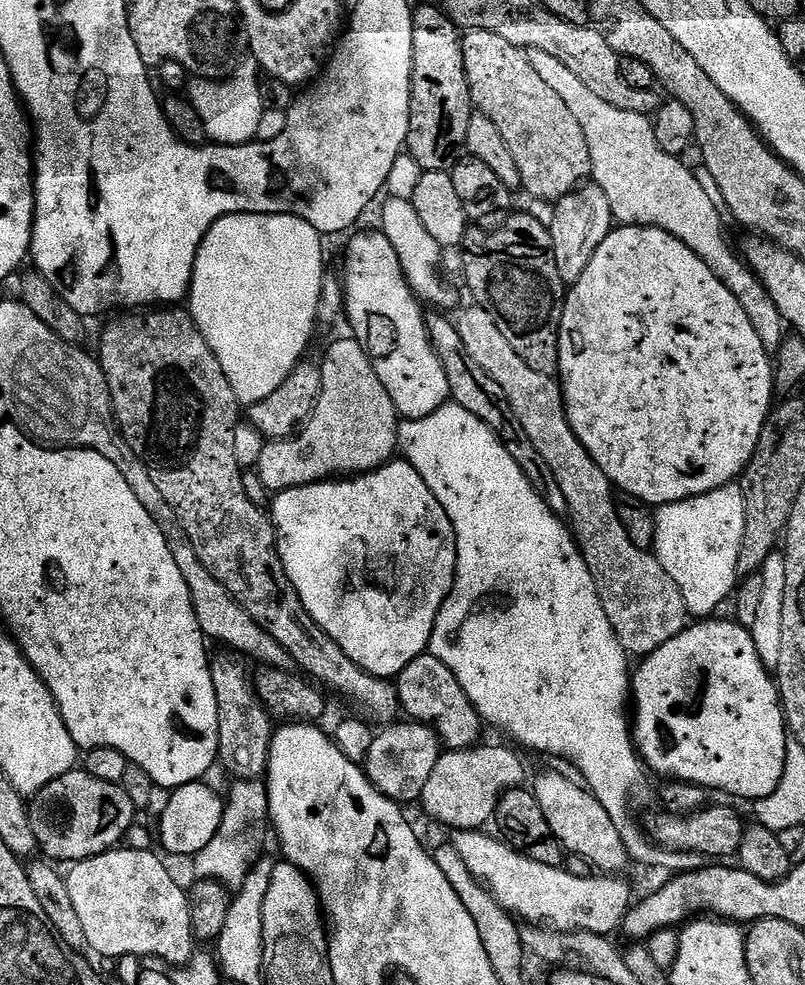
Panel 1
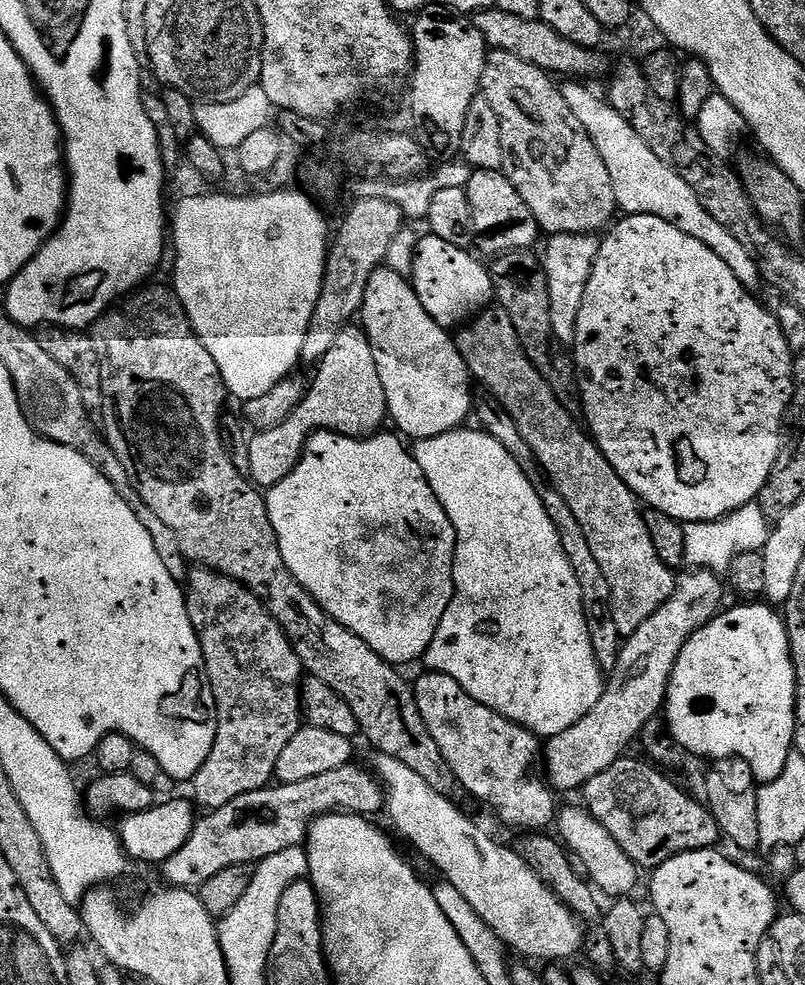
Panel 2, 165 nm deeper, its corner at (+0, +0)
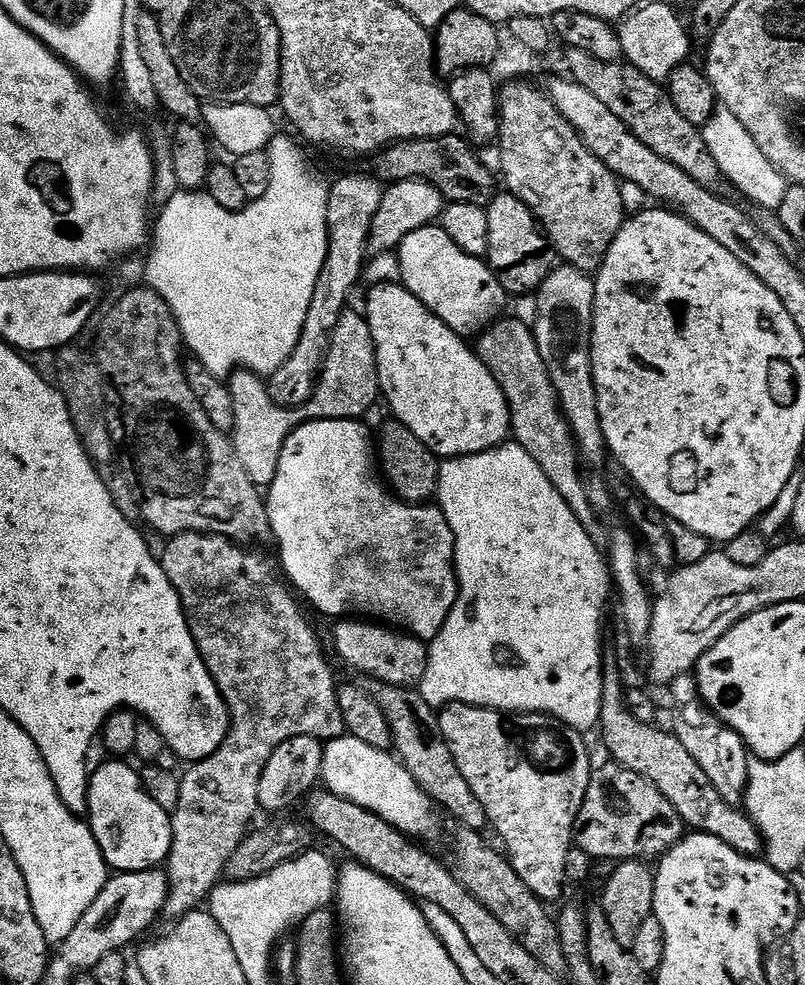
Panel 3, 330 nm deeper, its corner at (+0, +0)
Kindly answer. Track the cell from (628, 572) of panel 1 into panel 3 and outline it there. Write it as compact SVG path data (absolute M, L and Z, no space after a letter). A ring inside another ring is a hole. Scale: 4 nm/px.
M501 318L480 333L474 351L488 367L490 374L494 374L498 386L502 386L502 394L510 410L511 435L515 443L521 444L526 454L530 454L530 458L542 466L546 478L554 482L554 490L566 498L570 510L574 510L578 519L586 526L591 525L594 509L588 501L585 477L580 477L576 469L576 440L560 409L550 374L546 374L546 362L542 362L542 354L538 354L535 331L520 320Z

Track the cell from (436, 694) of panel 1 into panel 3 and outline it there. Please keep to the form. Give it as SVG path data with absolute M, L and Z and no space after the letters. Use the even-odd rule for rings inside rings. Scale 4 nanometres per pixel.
M445 704L443 708L439 709L438 719L440 739L446 742L446 746L450 746L450 754L454 754L454 762L458 766L458 770L462 770L462 778L466 778L466 786L470 786L474 798L478 798L478 802L482 802L482 810L486 810L491 831L494 830L500 835L500 840L504 843L503 851L512 861L518 878L522 878L522 882L526 882L526 886L530 886L530 890L539 900L551 902L551 900L558 899L564 892L564 886L566 887L566 856L574 847L578 810L582 810L582 802L586 798L586 790L590 786L590 778L594 771L594 763L592 764L591 758L588 757L588 748L584 745L585 737L578 730L566 726L562 721L554 720L551 716L542 716L538 712L509 714L498 712L494 708L479 708L473 704Z

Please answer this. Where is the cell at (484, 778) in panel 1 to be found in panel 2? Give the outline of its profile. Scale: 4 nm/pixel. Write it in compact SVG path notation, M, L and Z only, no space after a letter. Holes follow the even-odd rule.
M688 570L683 575L677 579L674 594L670 594L668 601L654 614L650 614L650 618L646 618L646 622L642 622L642 626L638 626L638 630L634 630L634 634L621 643L618 662L607 677L604 692L598 698L598 702L594 702L590 714L574 722L570 730L562 730L562 734L547 737L542 748L542 768L544 764L545 770L548 771L547 783L557 793L572 792L575 788L576 791L583 789L584 784L590 782L590 778L614 766L614 762L618 762L627 753L624 751L631 744L637 743L642 726L646 726L646 722L655 720L661 715L664 701L668 699L670 674L674 670L674 662L678 662L682 646L699 628L709 624L718 615L722 608L720 599L724 596L725 585L717 573Z

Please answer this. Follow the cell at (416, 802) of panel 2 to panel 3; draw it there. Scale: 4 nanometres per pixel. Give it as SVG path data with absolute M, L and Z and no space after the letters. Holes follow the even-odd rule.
M347 734L342 735L337 740L330 740L324 744L320 779L327 791L333 792L338 798L358 802L358 806L378 814L386 822L390 822L390 826L394 826L409 838L428 836L436 828L436 815L438 814L432 801L418 786L418 782L414 782L410 770L406 770L406 766L400 763L399 759L391 751L374 750L374 746L366 746L366 742L362 742L358 738Z

